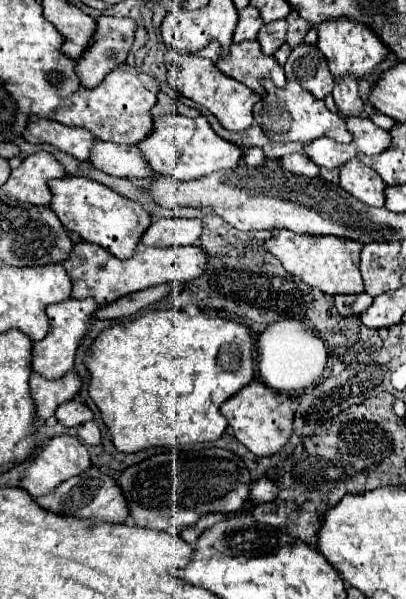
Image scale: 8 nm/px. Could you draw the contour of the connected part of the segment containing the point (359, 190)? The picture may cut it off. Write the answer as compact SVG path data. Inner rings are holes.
M352 158L340 168L340 186L368 206L384 206L384 182L358 158Z

